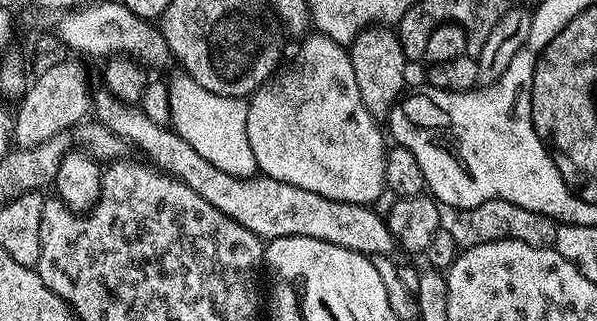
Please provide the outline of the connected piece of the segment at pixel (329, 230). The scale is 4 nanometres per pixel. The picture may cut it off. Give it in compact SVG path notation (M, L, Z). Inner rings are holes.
M99 90L94 93L93 116L98 123L105 125L109 130L113 130L113 134L120 136L130 147L132 144L133 147L140 148L148 156L146 159L158 171L174 176L185 186L189 186L189 190L201 194L201 198L205 198L205 202L209 202L209 206L217 206L217 210L221 210L221 214L233 218L238 224L245 226L251 233L264 241L285 238L286 236L317 238L321 242L333 242L333 246L345 246L345 250L362 252L363 255L369 257L375 254L391 254L396 251L397 245L387 221L380 213L378 216L374 212L376 210L374 207L366 204L354 204L353 202L337 202L333 198L313 194L313 190L301 190L301 186L289 186L289 182L277 182L262 174L256 174L250 178L225 174L223 170L217 170L217 166L205 162L205 158L201 158L201 154L197 154L197 150L193 150L193 146L189 146L189 142L185 142L185 138L178 136L174 128L153 122L146 116L142 108L134 104L123 104L116 96L111 95L106 90Z

